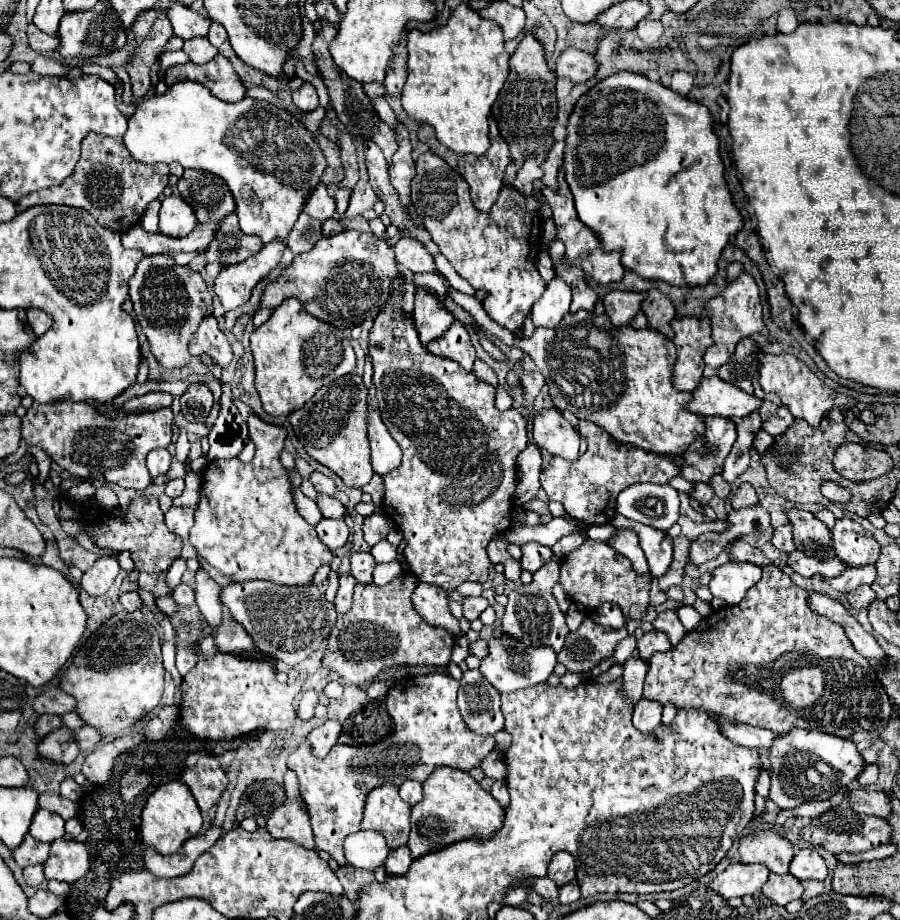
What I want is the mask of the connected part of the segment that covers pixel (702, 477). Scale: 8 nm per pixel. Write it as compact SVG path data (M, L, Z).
M721 416L705 418L705 434L703 436L705 436L705 440L697 440L687 448L683 466L681 466L681 476L691 482L709 484L715 474L721 474L721 464L735 444L735 424L729 418L721 418Z

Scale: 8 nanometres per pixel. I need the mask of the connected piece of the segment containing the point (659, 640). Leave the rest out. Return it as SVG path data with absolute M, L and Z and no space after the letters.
M651 630L651 632L645 632L643 634L643 638L637 642L637 648L641 650L641 658L643 660L649 660L655 652L667 652L673 646L671 646L667 634L657 632L657 630Z

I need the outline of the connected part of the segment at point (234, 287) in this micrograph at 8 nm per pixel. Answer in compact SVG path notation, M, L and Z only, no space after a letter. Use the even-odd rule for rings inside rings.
M269 242L259 254L247 258L247 262L221 270L213 290L223 308L233 310L243 306L249 300L253 286L277 266L285 248L285 242Z

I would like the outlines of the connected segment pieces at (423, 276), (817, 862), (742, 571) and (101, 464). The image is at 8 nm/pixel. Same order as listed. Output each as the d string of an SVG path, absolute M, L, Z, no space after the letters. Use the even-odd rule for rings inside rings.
M437 272L415 273L413 275L413 283L416 286L425 286L431 288L440 296L447 294L446 285L448 284L448 281L441 273Z
M815 848L799 850L797 856L791 862L791 870L789 872L797 880L825 880L827 878L825 860Z
M727 562L713 570L709 590L713 596L723 598L729 606L739 604L745 598L745 592L755 586L761 578L761 568L755 564L735 564Z
M35 402L23 416L25 442L45 450L63 470L81 480L99 480L105 484L115 482L121 488L133 490L145 490L151 484L145 458L153 448L167 448L171 444L171 430L171 408L139 414L119 412L115 418L105 418L85 402Z

